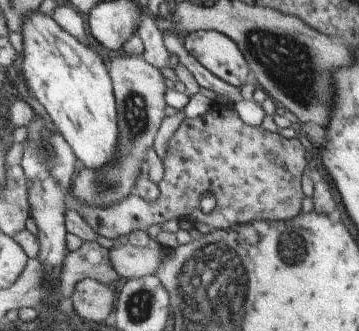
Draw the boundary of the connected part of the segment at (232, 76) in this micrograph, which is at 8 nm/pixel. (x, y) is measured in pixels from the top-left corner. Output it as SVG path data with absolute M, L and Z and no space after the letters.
M219 31L191 32L184 45L205 68L225 82L237 88L253 82L246 54L230 36Z

